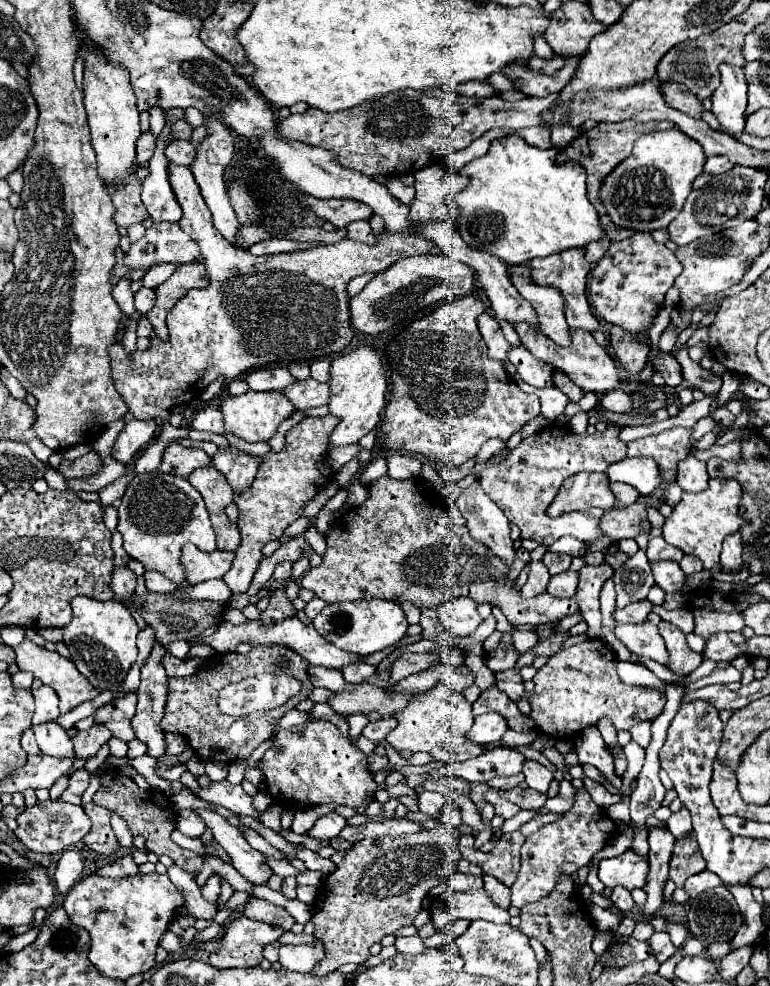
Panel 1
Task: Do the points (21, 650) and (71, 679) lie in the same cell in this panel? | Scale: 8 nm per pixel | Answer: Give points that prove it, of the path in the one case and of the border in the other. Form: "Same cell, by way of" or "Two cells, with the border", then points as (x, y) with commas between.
Same cell, by way of (45, 662)

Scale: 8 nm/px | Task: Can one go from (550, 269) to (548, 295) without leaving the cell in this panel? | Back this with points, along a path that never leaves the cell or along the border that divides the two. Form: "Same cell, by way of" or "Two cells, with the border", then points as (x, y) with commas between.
Two cells, with the border (528, 263), (528, 266), (531, 266), (532, 278), (536, 284), (555, 286), (563, 293), (563, 299), (565, 300), (564, 316), (566, 317), (569, 329)

